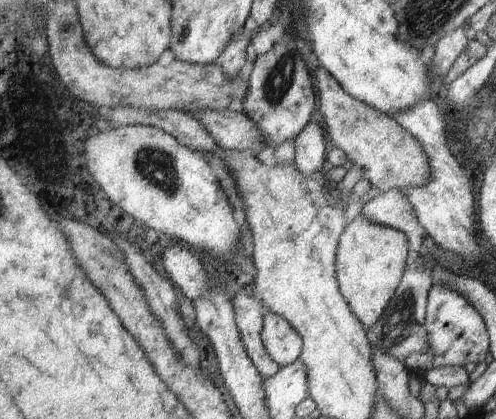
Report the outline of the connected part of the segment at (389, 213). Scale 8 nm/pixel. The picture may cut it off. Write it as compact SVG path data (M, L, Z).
M396 189L382 191L361 206L359 216L363 216L365 220L369 220L373 224L387 226L387 228L401 232L408 242L408 251L411 254L415 252L419 255L424 251L423 228L415 220L409 202L401 191Z

